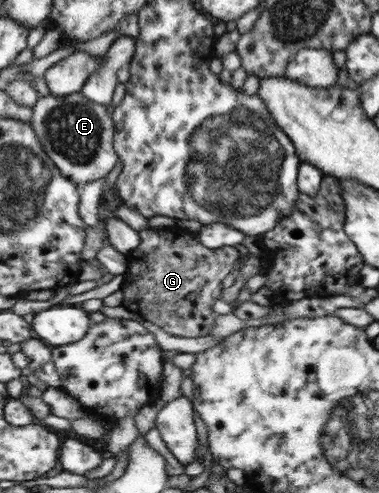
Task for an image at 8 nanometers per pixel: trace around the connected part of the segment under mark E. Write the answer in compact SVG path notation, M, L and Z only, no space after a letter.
M80 92L70 96L42 97L34 108L33 127L48 154L66 176L84 186L106 178L118 166L121 158L115 145L117 126L108 105L94 102Z

